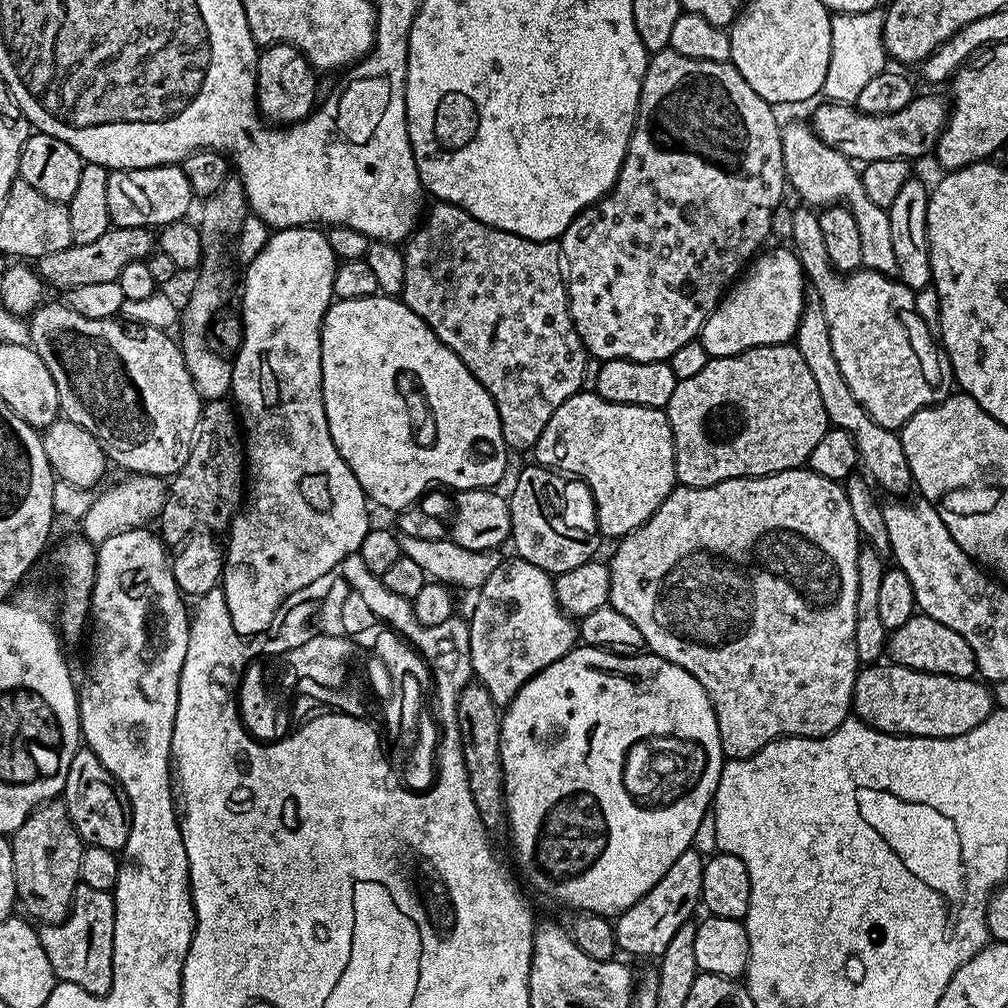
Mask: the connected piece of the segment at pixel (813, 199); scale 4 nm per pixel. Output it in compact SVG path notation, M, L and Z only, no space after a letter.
M811 123L783 125L782 158L784 159L784 175L787 183L801 196L808 206L836 206L841 202L849 208L858 222L858 235L862 241L862 265L869 272L877 272L883 276L896 276L898 257L894 254L894 242L890 235L890 218L888 210L882 206L874 206L866 194L866 186L862 186L857 165L849 160L834 146L826 146L822 138L813 130Z

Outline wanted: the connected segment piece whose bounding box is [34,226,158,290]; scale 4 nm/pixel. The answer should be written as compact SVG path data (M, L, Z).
M115 226L109 228L106 234L102 234L102 238L96 239L94 242L86 242L85 244L72 244L66 250L54 250L54 254L46 254L39 257L35 261L34 267L40 273L40 279L45 285L48 284L52 288L61 288L67 290L77 288L78 286L94 286L98 282L117 282L120 279L122 270L130 262L135 260L147 261L148 257L158 248L158 236L153 229L150 228L117 228Z

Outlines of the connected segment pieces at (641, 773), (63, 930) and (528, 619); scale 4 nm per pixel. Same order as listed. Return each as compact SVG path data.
M648 732L648 736L639 736L632 740L628 748L624 748L624 756L620 756L620 788L624 788L624 796L632 800L632 805L640 812L661 812L663 808L673 808L680 800L692 796L696 788L700 788L700 780L704 780L704 772L708 772L708 748L700 744L700 740L692 740L692 736L680 736L680 732Z
M79 883L74 890L72 909L61 924L45 924L39 929L42 950L46 950L46 958L50 958L50 966L54 970L57 981L74 986L82 986L95 996L105 996L112 985L112 963L114 962L114 914L116 913L116 897L112 892L97 890Z
M518 555L512 560L501 559L500 564L486 578L486 582L478 590L480 596L472 608L472 620L467 621L468 637L470 638L470 662L475 683L480 684L490 694L490 698L497 706L507 706L522 690L522 686L534 674L546 670L550 662L558 662L573 648L577 647L576 628L573 617L568 616L560 608L556 600L555 579L534 562L526 562Z

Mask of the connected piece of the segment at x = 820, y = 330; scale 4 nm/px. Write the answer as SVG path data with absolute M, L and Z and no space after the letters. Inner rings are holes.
M816 292L807 293L794 343L802 354L802 359L806 361L810 374L814 374L814 382L818 385L822 406L826 406L829 425L833 429L845 431L856 444L859 463L865 468L863 471L873 481L876 479L888 492L904 492L907 488L911 489L913 483L910 462L906 462L906 450L899 435L891 428L878 426L878 422L874 422L874 418L866 414L862 402L858 402L850 386L846 386L846 378L842 378L842 370L838 370L838 362L834 359L834 346L830 346L830 325L826 322L826 310L822 310L822 302Z

